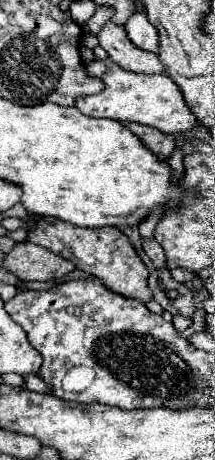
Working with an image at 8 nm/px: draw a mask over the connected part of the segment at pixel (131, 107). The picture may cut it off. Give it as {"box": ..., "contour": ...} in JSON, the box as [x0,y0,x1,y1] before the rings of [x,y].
{"box":[75,60,197,134],"contour":[[[93,60],[93,64],[87,64],[87,74],[93,78],[99,78],[103,82],[103,90],[99,94],[89,96],[77,96],[75,106],[93,118],[115,118],[121,122],[139,122],[145,126],[153,126],[165,134],[179,134],[187,132],[197,124],[197,118],[189,110],[189,106],[183,100],[183,94],[179,86],[169,76],[143,76],[143,74],[131,74],[113,60]]]}

